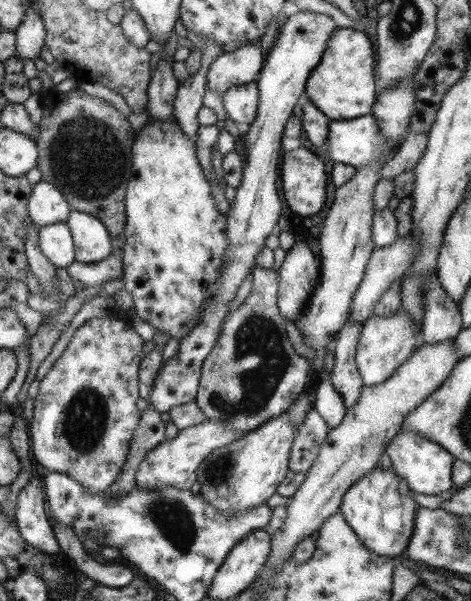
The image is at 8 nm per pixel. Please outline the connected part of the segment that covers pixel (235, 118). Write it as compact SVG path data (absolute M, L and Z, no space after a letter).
M255 81L235 86L220 94L226 116L233 123L253 123L256 119L256 107L258 107L258 88Z

